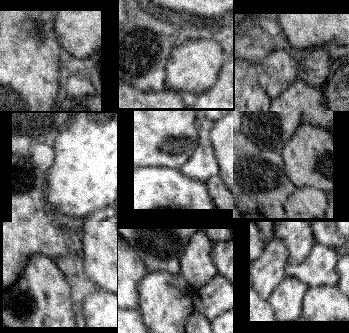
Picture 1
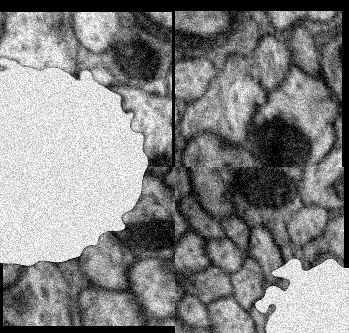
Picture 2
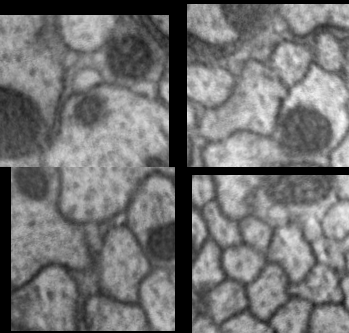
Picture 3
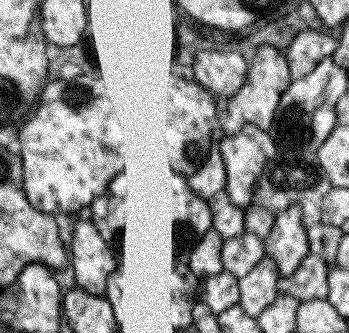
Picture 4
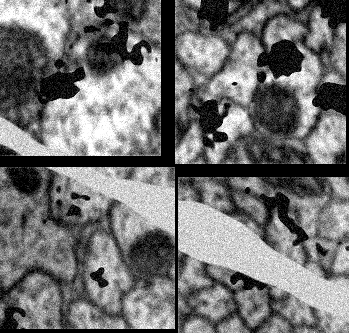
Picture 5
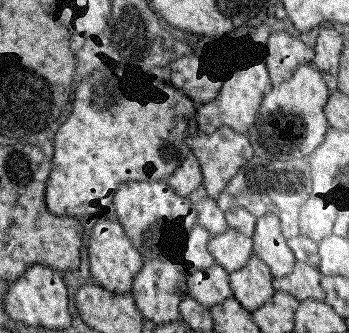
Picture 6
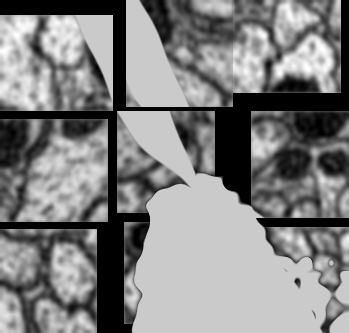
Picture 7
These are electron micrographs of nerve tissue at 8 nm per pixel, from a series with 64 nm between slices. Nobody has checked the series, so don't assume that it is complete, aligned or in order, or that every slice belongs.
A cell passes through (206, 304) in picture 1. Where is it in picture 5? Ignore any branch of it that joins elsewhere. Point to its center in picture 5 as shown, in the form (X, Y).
(216, 303)

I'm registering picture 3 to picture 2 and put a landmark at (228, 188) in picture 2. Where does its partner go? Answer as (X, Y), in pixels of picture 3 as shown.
(252, 191)

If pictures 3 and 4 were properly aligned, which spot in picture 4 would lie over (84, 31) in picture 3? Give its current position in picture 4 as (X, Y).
(63, 29)

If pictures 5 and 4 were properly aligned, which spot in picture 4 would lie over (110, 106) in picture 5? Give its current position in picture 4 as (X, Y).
(93, 130)

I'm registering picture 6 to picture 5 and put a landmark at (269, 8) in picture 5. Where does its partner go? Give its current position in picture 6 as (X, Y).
(270, 27)

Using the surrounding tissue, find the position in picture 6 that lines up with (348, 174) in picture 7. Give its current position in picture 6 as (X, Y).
(309, 189)

